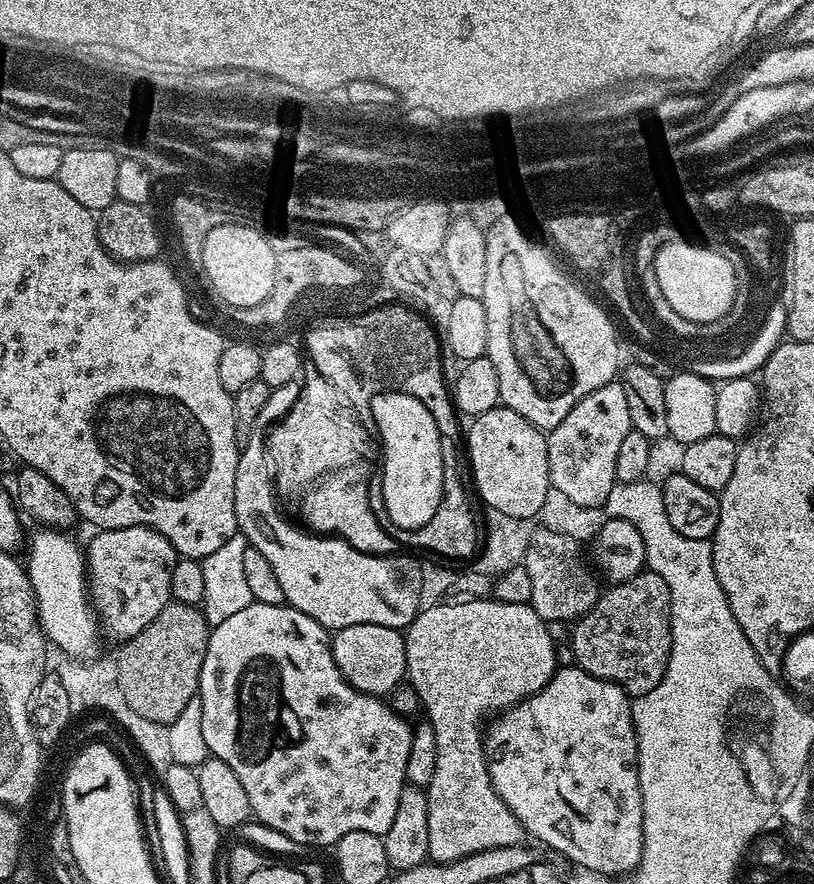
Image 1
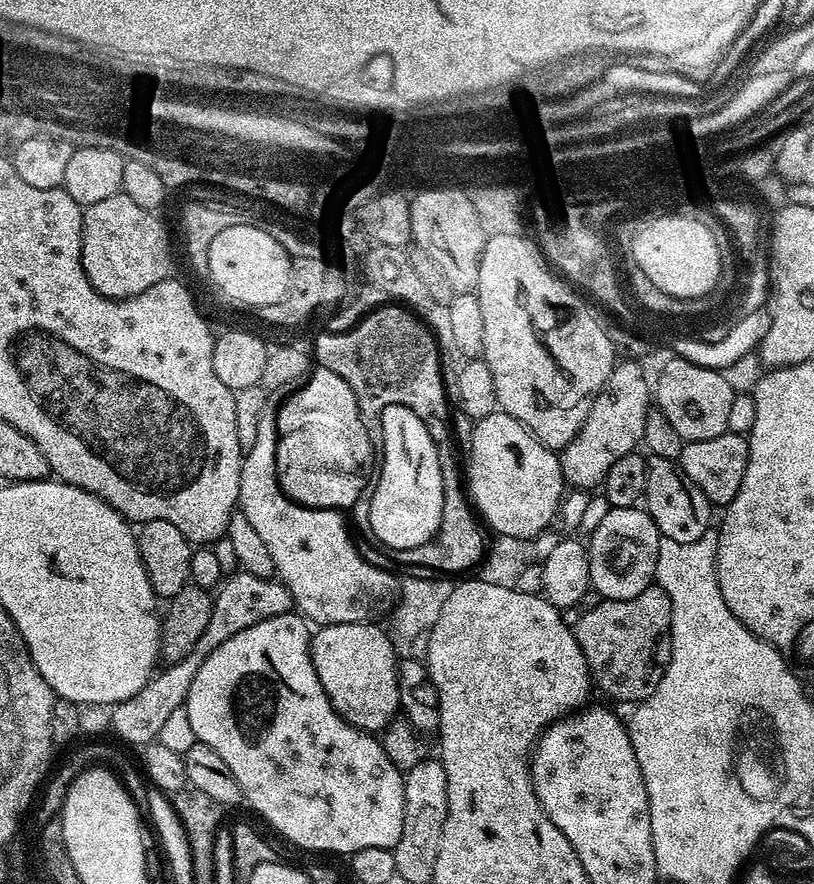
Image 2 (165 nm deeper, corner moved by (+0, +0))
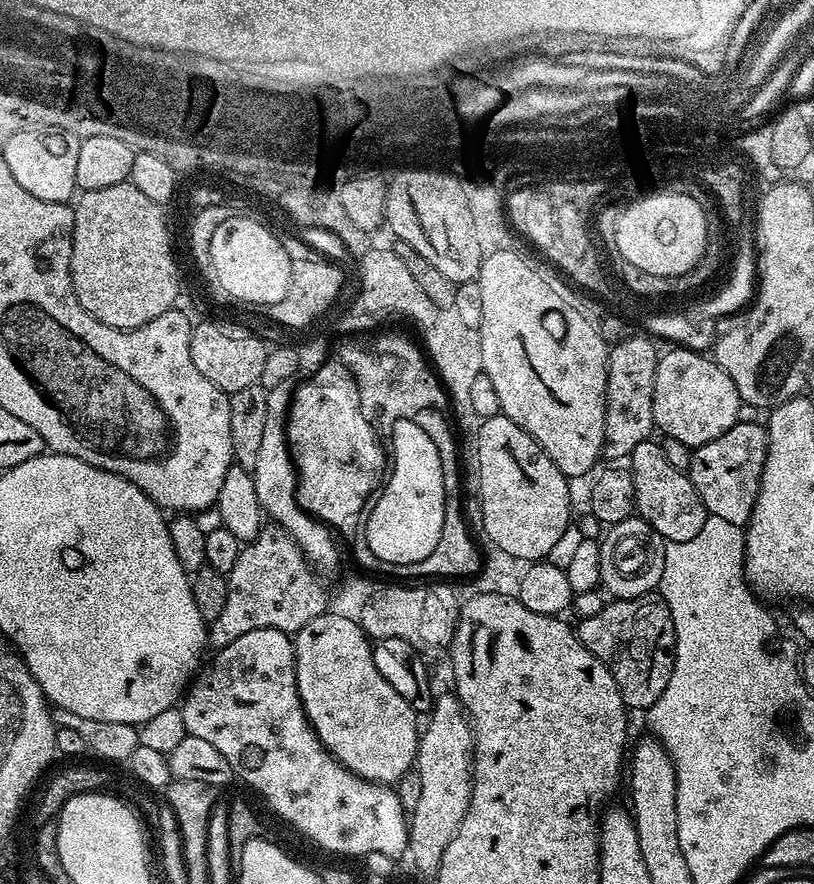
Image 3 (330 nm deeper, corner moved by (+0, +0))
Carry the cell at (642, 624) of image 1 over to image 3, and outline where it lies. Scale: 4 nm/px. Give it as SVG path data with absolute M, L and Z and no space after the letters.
M649 594L629 600L613 599L592 618L580 620L574 631L582 646L590 650L614 674L618 682L624 706L629 710L647 710L670 682L676 657L676 635L674 618L659 595Z

